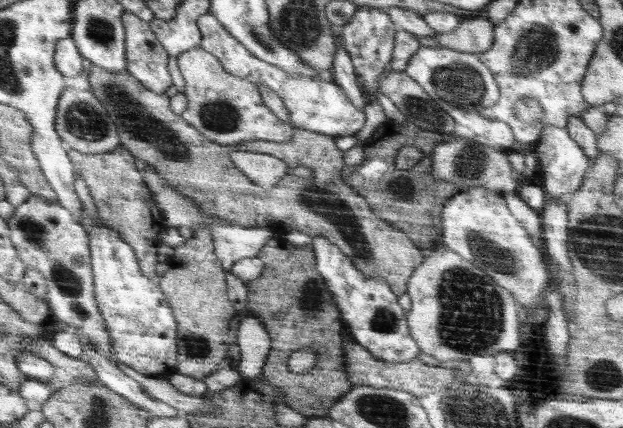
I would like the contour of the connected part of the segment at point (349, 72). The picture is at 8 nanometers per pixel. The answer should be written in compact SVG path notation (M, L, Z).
M337 47L333 60L333 81L348 95L350 101L360 107L362 111L367 105L366 96L360 87L360 78L353 67L350 55L345 47Z

